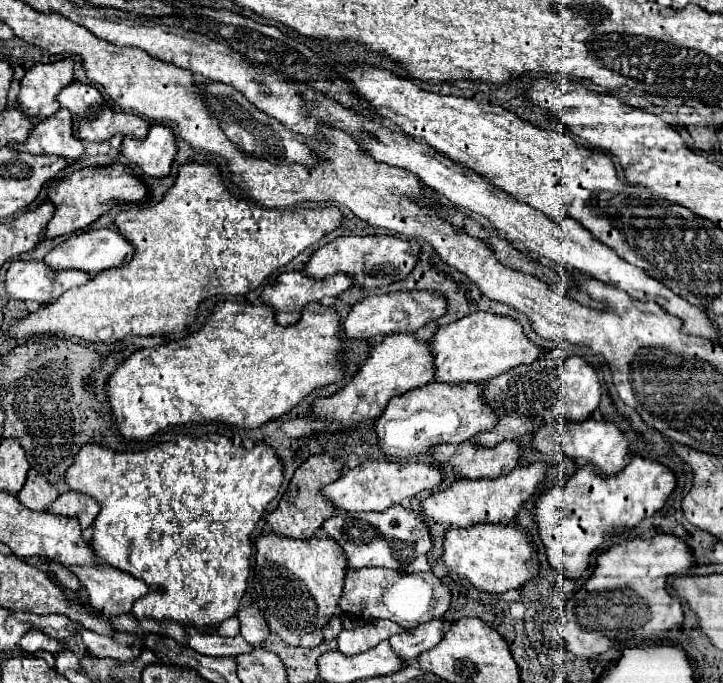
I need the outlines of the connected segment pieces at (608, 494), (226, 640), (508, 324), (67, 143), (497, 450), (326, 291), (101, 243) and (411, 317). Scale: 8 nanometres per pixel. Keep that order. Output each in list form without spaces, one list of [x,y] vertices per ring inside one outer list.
[[[634,457],[614,475],[598,473],[592,465],[580,467],[564,487],[552,487],[536,503],[534,519],[538,523],[548,561],[562,571],[562,575],[578,579],[590,567],[590,557],[598,549],[600,537],[638,527],[644,519],[664,507],[674,489],[674,471],[662,463],[642,457]]]
[[[190,631],[184,645],[208,657],[234,657],[252,651],[252,645],[248,645],[242,635],[220,637],[220,635],[196,635],[196,631]]]
[[[476,311],[460,321],[440,327],[430,349],[436,361],[436,375],[440,383],[482,383],[510,371],[518,365],[530,365],[544,355],[542,347],[534,345],[522,331],[522,325],[512,317]]]
[[[60,109],[52,117],[39,122],[26,142],[12,143],[12,147],[22,152],[57,155],[66,157],[70,161],[76,161],[76,159],[80,159],[80,155],[84,151],[84,141],[74,139],[72,115],[70,115],[70,111]]]
[[[474,441],[460,445],[436,445],[434,461],[452,465],[458,475],[468,479],[500,477],[520,465],[522,449],[518,441],[502,441],[496,447],[480,447]]]
[[[292,271],[292,273],[282,273],[276,277],[274,283],[266,285],[264,291],[262,291],[262,299],[266,305],[274,307],[274,313],[276,313],[276,321],[280,325],[294,325],[298,323],[300,315],[302,315],[302,309],[306,303],[310,301],[320,301],[324,297],[338,297],[342,295],[348,287],[352,287],[352,277],[348,275],[334,275],[330,279],[310,279],[306,277],[302,271]]]
[[[96,229],[96,231],[86,231],[86,233],[76,233],[70,235],[62,245],[54,247],[46,257],[44,263],[56,271],[60,269],[80,269],[80,271],[90,271],[90,275],[96,275],[100,271],[118,267],[132,259],[134,247],[118,233],[112,229]]]
[[[398,291],[398,293],[386,293],[386,295],[372,295],[356,303],[344,323],[346,335],[354,339],[372,339],[372,337],[384,337],[392,333],[416,333],[426,323],[440,319],[446,315],[448,301],[432,291]]]

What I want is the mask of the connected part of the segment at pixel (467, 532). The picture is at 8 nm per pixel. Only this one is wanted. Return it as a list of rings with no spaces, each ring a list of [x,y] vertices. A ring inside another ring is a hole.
[[[476,523],[466,529],[450,529],[444,537],[442,559],[450,571],[468,579],[476,589],[506,593],[510,589],[520,589],[540,571],[540,561],[528,537],[528,531],[516,523]]]

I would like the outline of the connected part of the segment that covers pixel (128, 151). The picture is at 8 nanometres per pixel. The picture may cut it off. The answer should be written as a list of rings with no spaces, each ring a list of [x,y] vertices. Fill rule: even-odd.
[[[154,125],[146,139],[136,139],[134,135],[124,137],[122,155],[126,155],[132,163],[142,167],[142,171],[150,177],[166,177],[178,153],[176,137],[172,127]]]

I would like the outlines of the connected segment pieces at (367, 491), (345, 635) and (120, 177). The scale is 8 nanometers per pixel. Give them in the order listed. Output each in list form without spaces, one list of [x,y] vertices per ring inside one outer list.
[[[366,461],[356,469],[346,471],[338,481],[326,485],[322,493],[340,511],[386,511],[392,503],[402,503],[422,491],[436,489],[444,473],[436,465],[404,461]]]
[[[362,621],[352,631],[342,631],[338,637],[338,649],[344,655],[358,655],[376,647],[378,641],[390,639],[390,621]]]
[[[112,163],[106,167],[86,167],[76,171],[72,177],[56,181],[48,189],[48,199],[56,205],[56,213],[46,227],[46,237],[62,237],[74,231],[86,229],[98,217],[108,213],[118,203],[140,203],[148,197],[148,187],[140,175],[136,175],[128,165]]]

